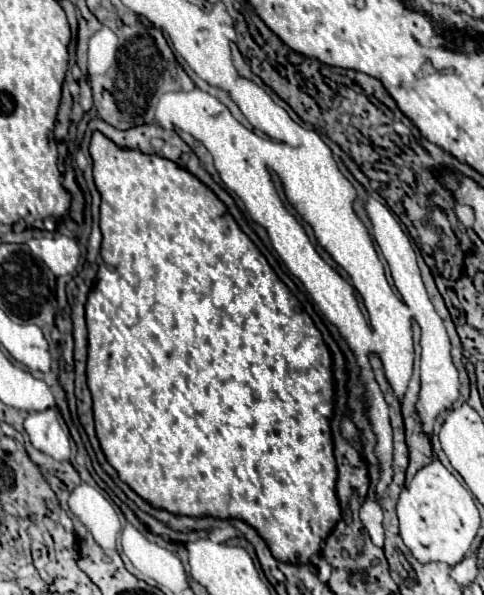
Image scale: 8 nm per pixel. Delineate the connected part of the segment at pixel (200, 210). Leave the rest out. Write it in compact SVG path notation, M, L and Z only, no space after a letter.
M98 130L92 134L90 154L94 160L94 182L102 196L100 230L102 230L102 262L98 268L98 284L86 302L88 324L88 388L94 400L96 436L106 454L106 460L116 468L138 496L156 508L186 516L216 516L242 518L258 530L272 554L282 562L304 564L320 550L322 540L330 534L340 518L336 496L336 462L330 416L334 414L334 360L322 340L312 318L302 310L302 304L288 286L274 274L268 260L256 244L240 230L226 204L194 174L182 170L176 162L158 158L158 154L142 154L126 150L110 142Z

